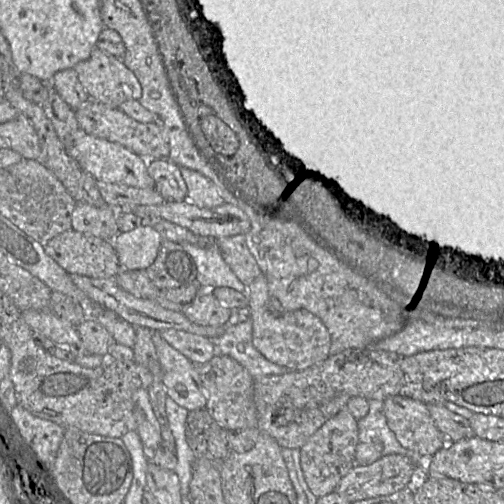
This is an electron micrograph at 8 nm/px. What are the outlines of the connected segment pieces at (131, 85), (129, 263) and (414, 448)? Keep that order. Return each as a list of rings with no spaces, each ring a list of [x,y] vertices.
[[[98,48],[73,69],[90,99],[110,108],[119,108],[128,100],[139,100],[142,95],[139,80],[122,60]]]
[[[141,225],[128,232],[119,232],[113,240],[122,269],[146,270],[156,259],[163,238],[153,227]]]
[[[391,396],[383,400],[383,411],[400,445],[414,454],[432,457],[448,443],[423,402]]]

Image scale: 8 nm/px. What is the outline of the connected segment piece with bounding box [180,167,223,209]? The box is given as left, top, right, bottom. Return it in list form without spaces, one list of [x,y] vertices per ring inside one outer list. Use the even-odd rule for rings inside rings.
[[[180,167],[187,186],[187,199],[200,208],[215,208],[223,204],[215,185],[199,172]]]

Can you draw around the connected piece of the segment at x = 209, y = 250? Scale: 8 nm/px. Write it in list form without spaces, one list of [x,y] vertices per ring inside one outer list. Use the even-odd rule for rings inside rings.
[[[186,242],[178,243],[189,252],[197,268],[197,282],[202,289],[229,287],[246,293],[245,286],[232,272],[217,251],[217,243],[195,245]]]

